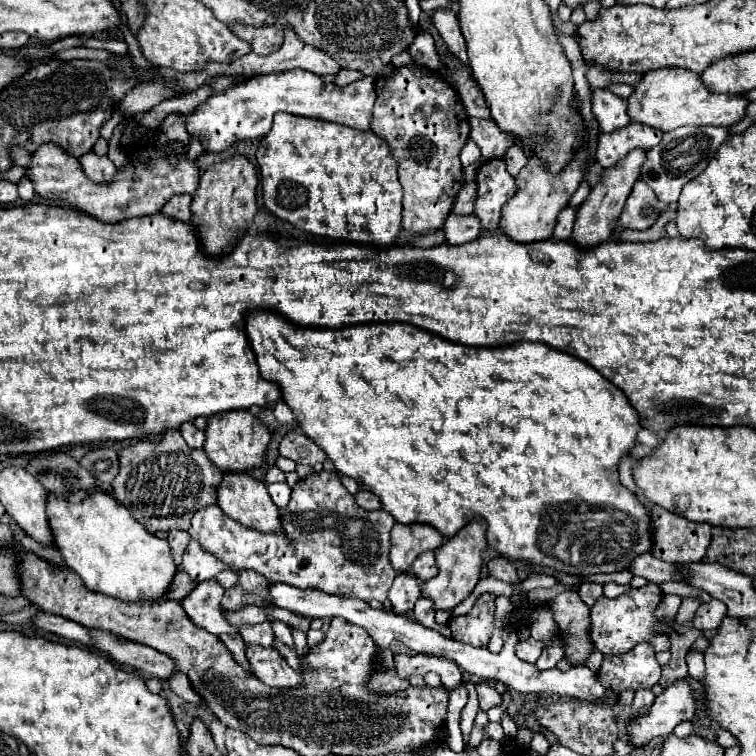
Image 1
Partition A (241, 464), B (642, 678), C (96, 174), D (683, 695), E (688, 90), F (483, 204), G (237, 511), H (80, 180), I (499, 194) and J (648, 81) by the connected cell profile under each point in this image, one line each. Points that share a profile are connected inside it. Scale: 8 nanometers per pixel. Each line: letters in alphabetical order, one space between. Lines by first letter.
A
B
C
D
E J
F I
G
H

